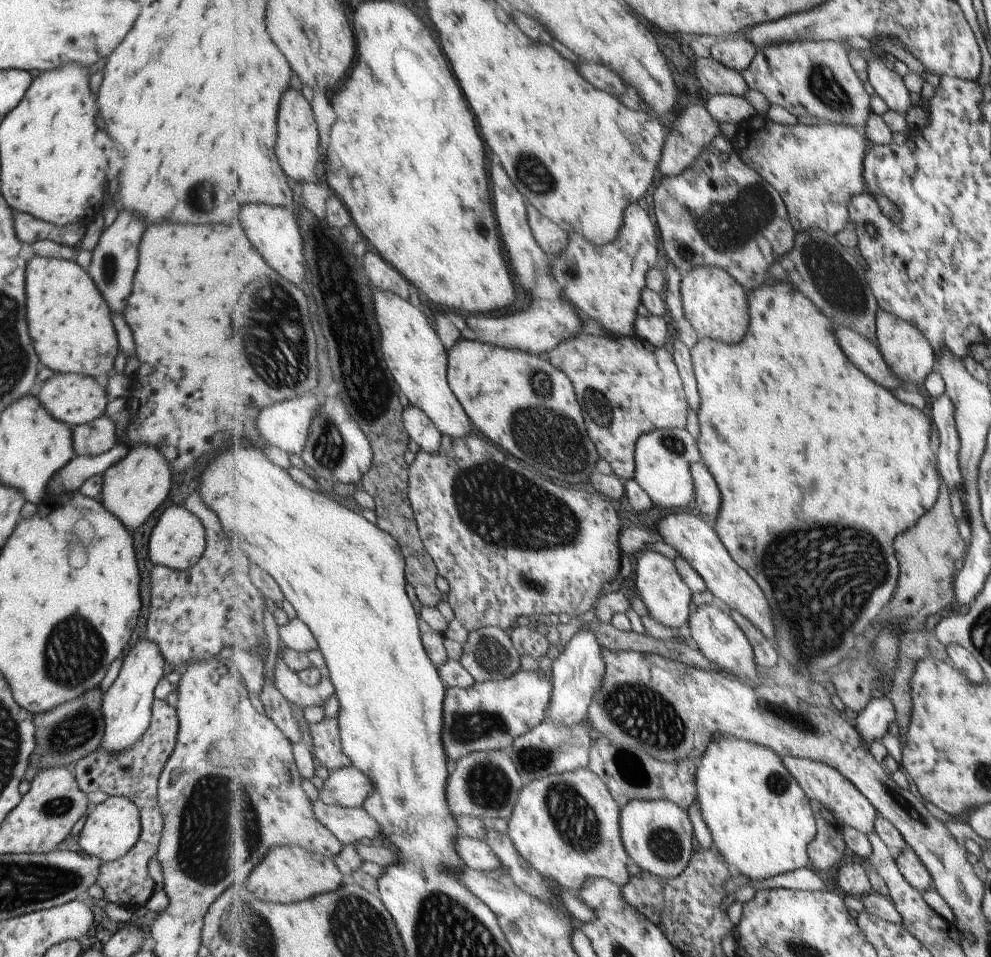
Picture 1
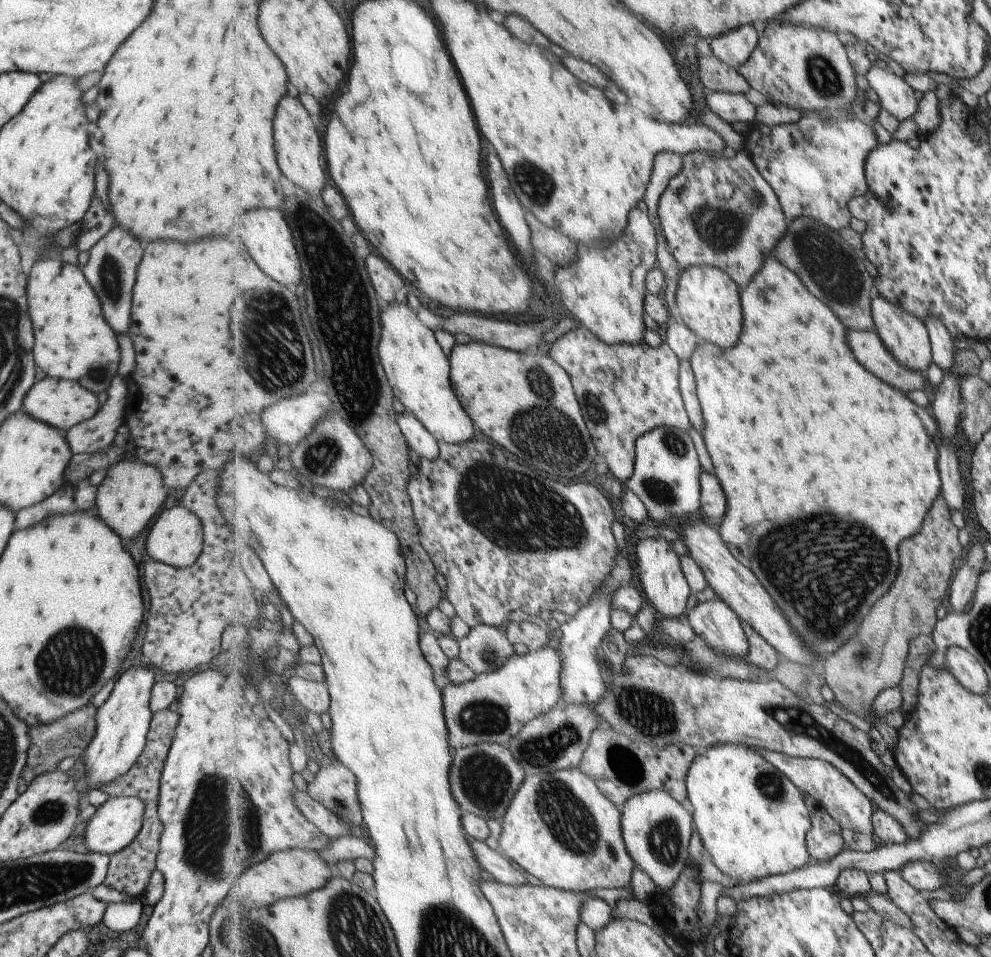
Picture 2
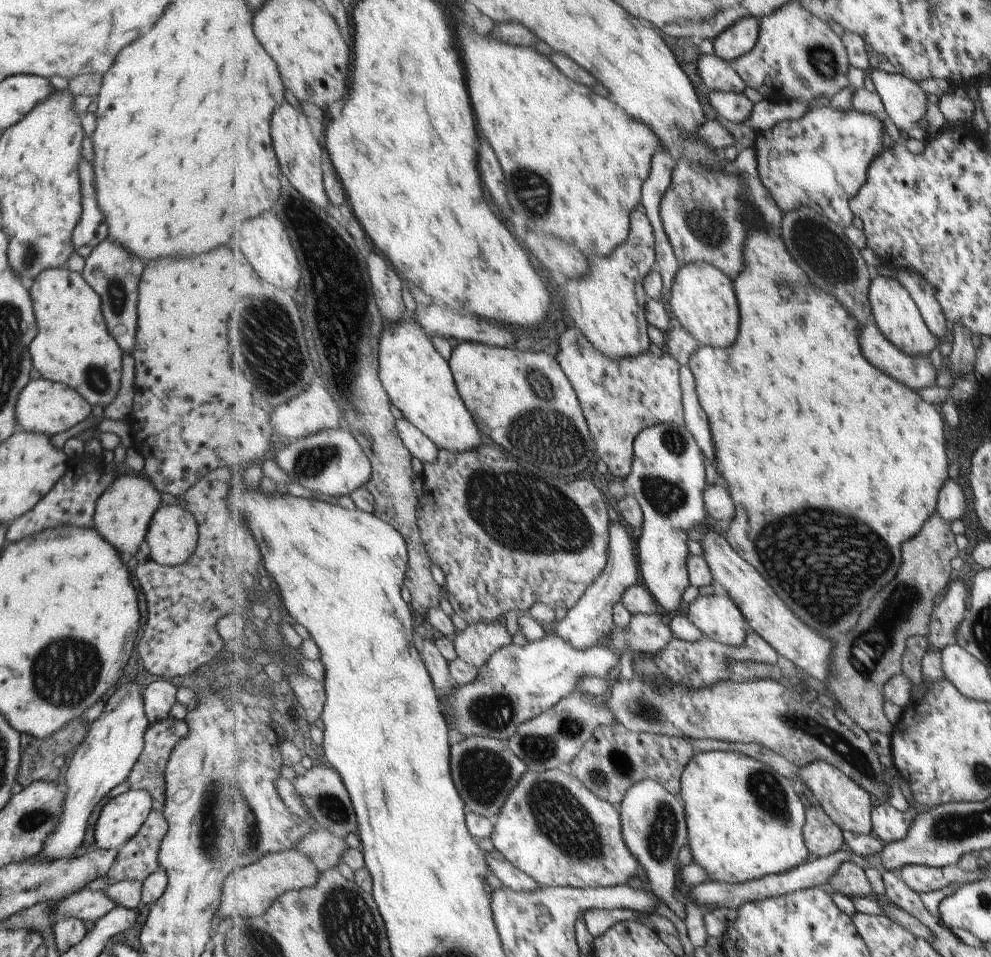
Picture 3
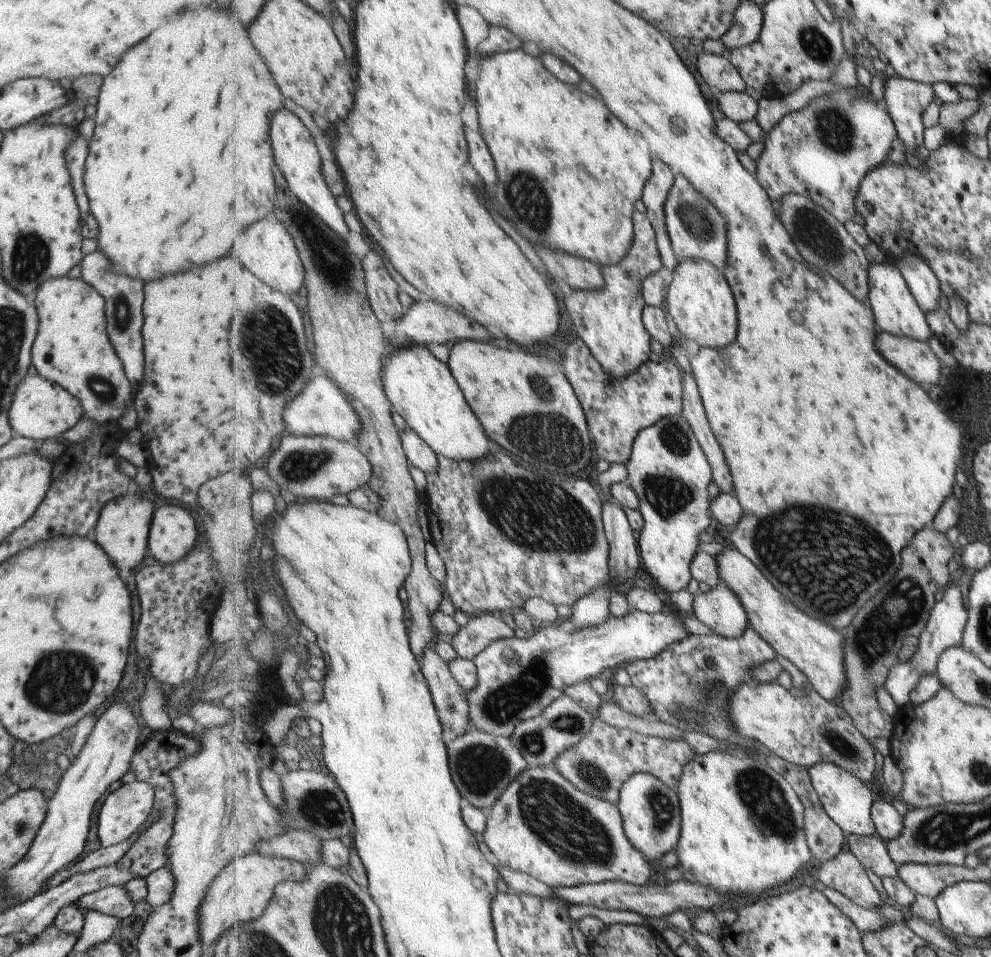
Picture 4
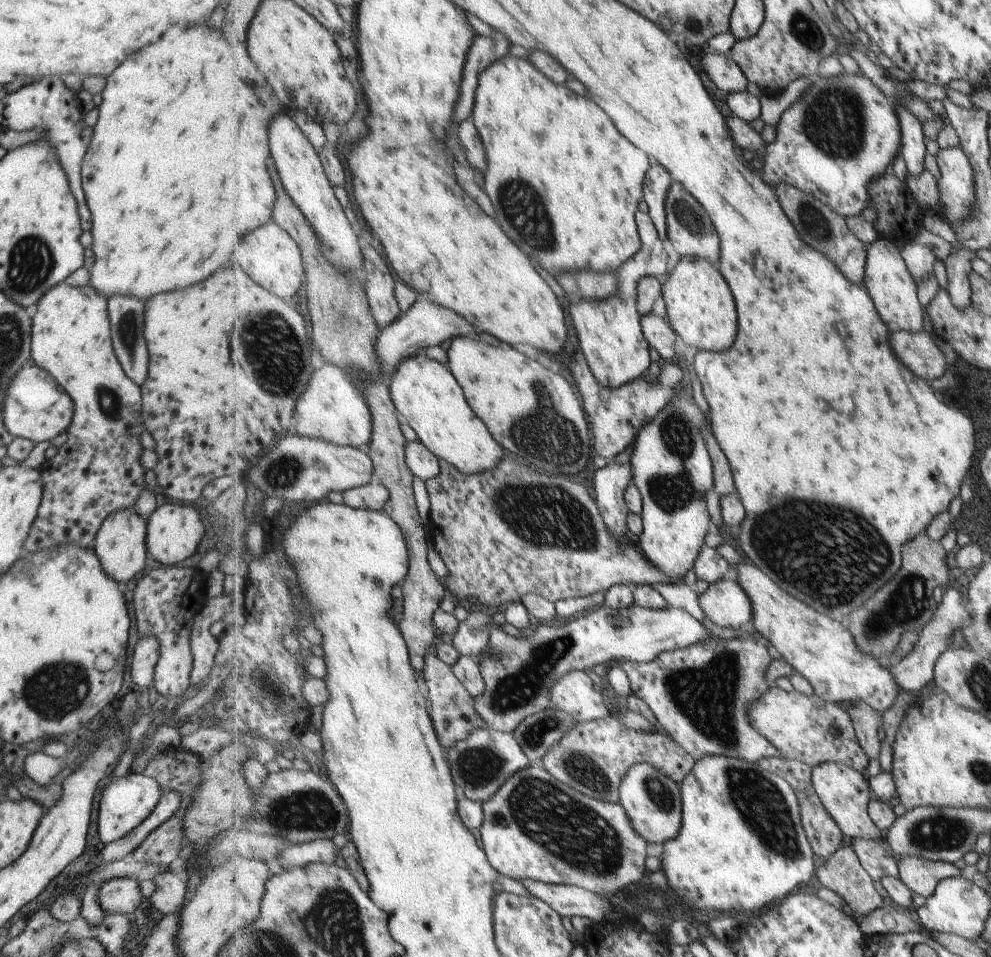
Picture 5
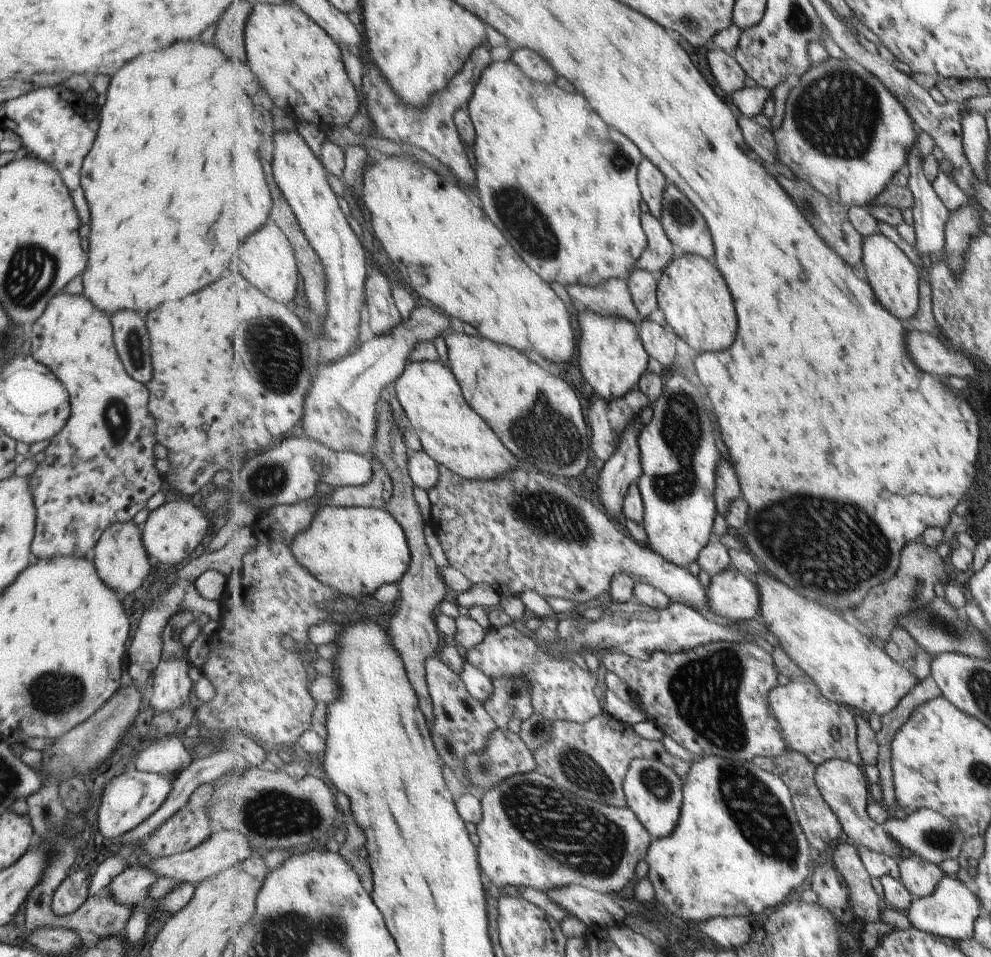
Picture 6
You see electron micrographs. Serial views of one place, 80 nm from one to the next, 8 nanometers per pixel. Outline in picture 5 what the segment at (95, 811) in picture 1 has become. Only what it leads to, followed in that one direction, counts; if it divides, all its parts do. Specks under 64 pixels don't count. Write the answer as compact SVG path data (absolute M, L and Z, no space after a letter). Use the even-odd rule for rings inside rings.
M129 772L111 780L101 792L99 814L97 814L97 835L104 844L110 844L135 829L149 814L157 810L161 798L159 782L142 773Z

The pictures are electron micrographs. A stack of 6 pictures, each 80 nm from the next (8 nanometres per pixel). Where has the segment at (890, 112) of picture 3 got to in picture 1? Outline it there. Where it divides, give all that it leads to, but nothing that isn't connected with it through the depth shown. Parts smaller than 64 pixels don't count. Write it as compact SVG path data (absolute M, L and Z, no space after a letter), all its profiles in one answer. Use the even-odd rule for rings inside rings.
M879 52L868 61L868 82L885 102L890 110L905 114L911 106L909 91L905 89L901 77Z

